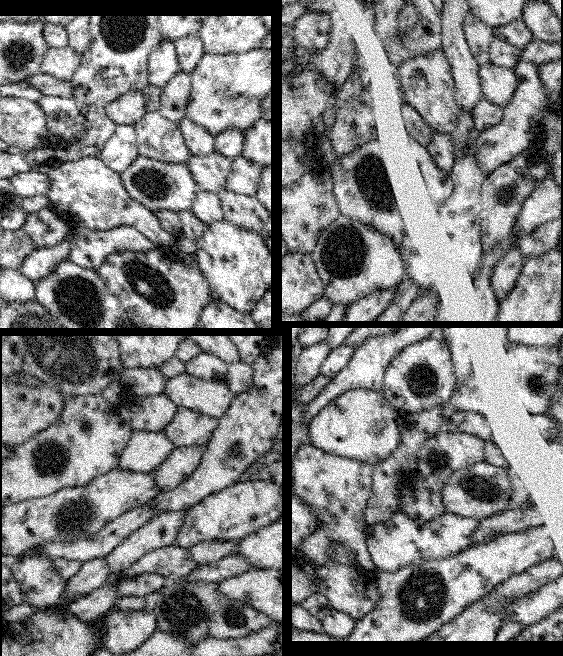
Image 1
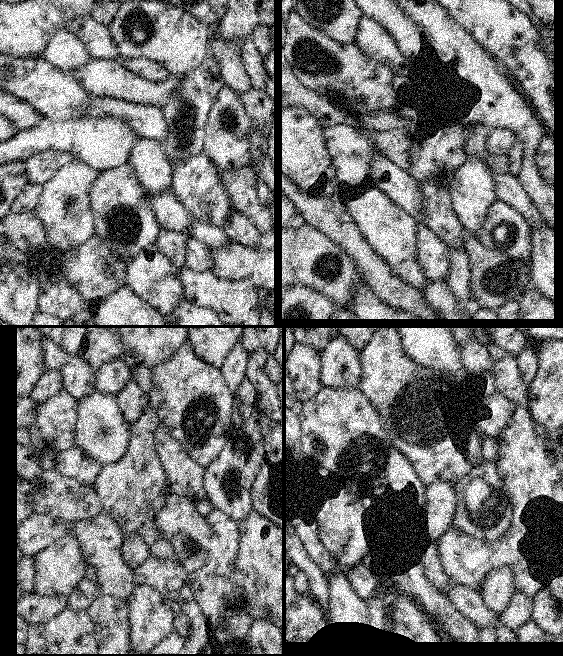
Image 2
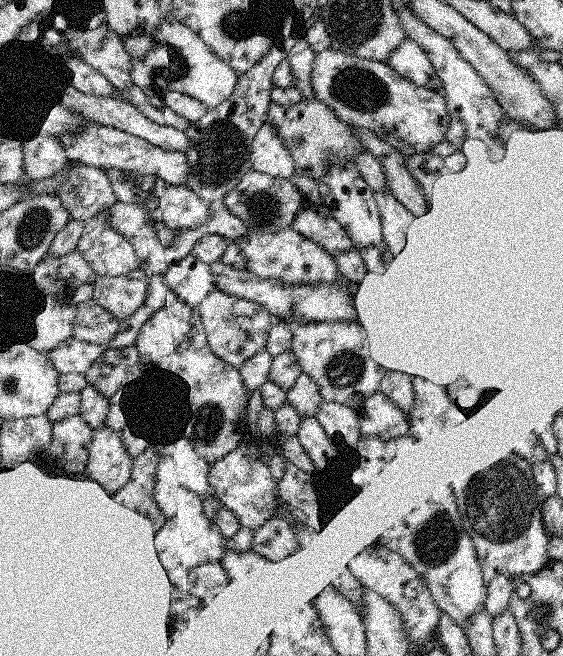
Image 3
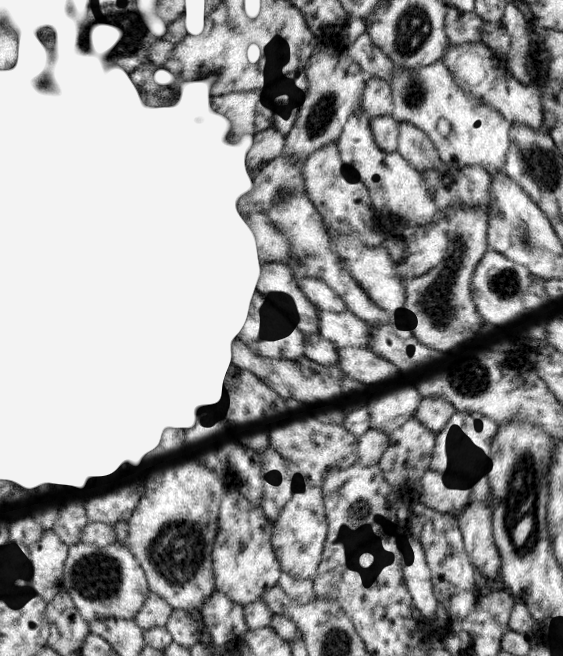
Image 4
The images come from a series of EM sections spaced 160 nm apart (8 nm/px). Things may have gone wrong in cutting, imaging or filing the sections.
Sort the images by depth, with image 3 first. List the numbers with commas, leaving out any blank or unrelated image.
3, 2, 1, 4

